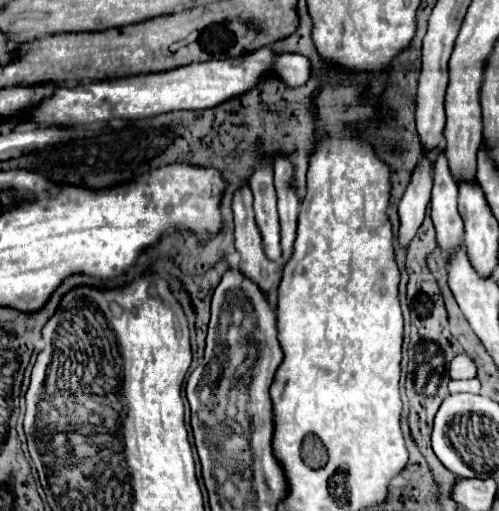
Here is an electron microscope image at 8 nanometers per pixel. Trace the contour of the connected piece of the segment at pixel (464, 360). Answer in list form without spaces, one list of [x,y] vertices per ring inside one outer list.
[[[459,354],[449,362],[449,376],[453,380],[461,380],[461,378],[475,378],[475,364],[467,354]]]

